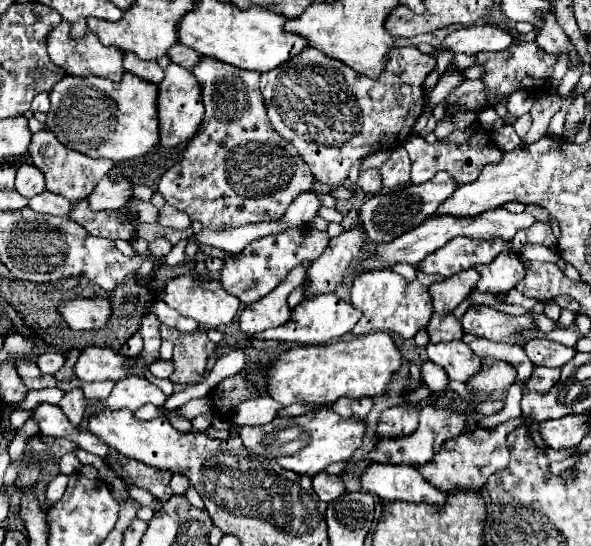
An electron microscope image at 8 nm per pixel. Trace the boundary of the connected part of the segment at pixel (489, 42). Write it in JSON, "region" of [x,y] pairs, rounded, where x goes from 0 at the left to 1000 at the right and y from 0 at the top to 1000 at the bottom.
{"region":[[[802,44],[792,51],[778,51],[761,59],[751,77],[748,92],[761,99],[802,99],[802,95],[846,95],[866,81],[866,66],[819,44]]]}

